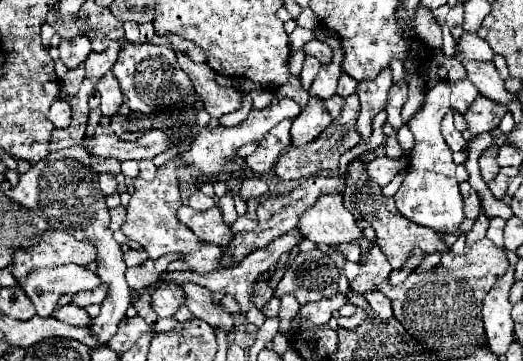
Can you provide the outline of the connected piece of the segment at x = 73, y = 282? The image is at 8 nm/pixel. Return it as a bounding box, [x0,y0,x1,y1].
[17,266,101,316]

